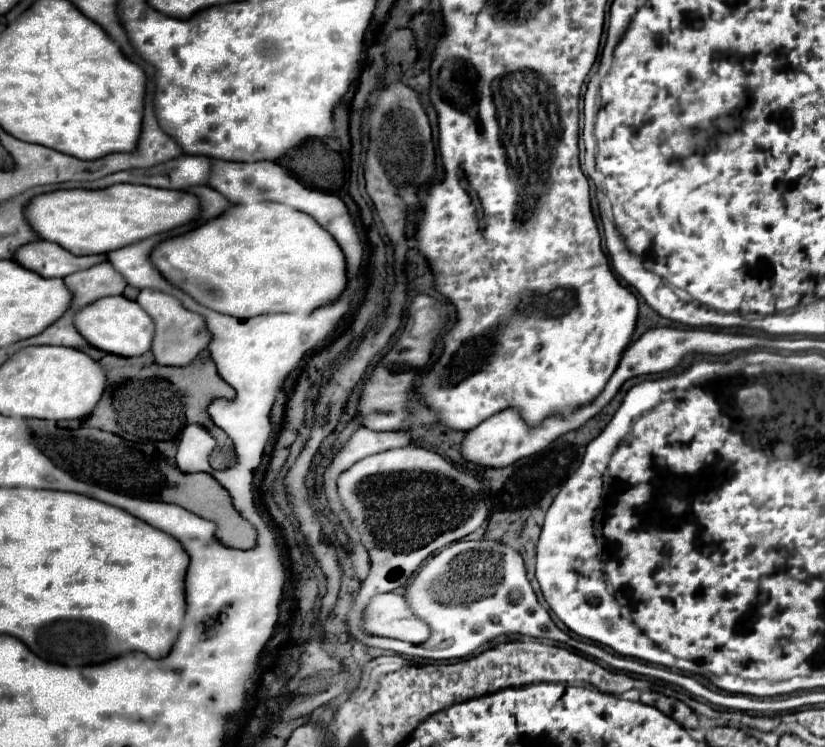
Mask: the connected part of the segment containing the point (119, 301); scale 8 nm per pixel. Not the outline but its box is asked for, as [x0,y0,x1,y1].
[74,295,154,357]

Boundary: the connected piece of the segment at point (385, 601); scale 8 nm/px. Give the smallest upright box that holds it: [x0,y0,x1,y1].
[364,593,430,643]

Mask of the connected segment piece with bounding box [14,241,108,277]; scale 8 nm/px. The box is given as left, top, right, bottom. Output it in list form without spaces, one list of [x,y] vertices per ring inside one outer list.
[[[42,241],[42,243],[30,243],[30,247],[22,247],[18,255],[14,257],[16,263],[22,267],[42,275],[42,277],[66,277],[82,269],[90,269],[102,261],[108,261],[106,255],[88,255],[88,257],[76,257],[58,243]]]

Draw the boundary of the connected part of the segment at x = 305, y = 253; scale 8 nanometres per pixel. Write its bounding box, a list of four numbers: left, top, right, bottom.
[150,201,348,319]

